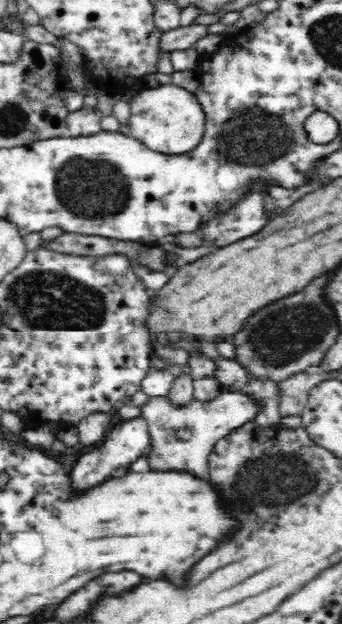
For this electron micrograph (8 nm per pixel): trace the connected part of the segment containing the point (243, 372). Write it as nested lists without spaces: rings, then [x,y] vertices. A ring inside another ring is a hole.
[[[221,357],[216,363],[219,368],[218,380],[223,391],[249,397],[256,405],[254,420],[259,425],[279,423],[283,399],[281,381],[257,377],[245,365],[235,360]]]

